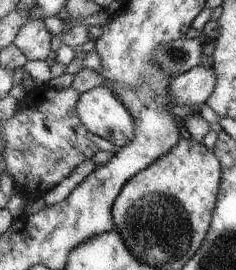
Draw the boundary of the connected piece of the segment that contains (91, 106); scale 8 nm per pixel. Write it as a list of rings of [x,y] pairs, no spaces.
[[[107,86],[81,93],[76,111],[85,129],[111,142],[118,150],[127,146],[135,134],[129,108]]]

